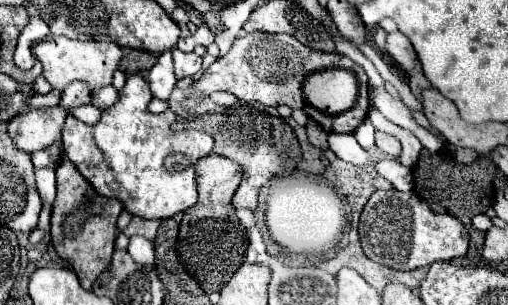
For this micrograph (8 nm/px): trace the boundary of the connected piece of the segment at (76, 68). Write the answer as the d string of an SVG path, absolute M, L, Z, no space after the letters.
M56 37L40 41L34 49L36 59L42 63L44 79L52 85L52 89L66 89L72 81L86 81L92 91L98 91L100 87L106 87L112 83L112 73L118 69L118 63L122 59L122 47L110 41L78 41L70 37Z

